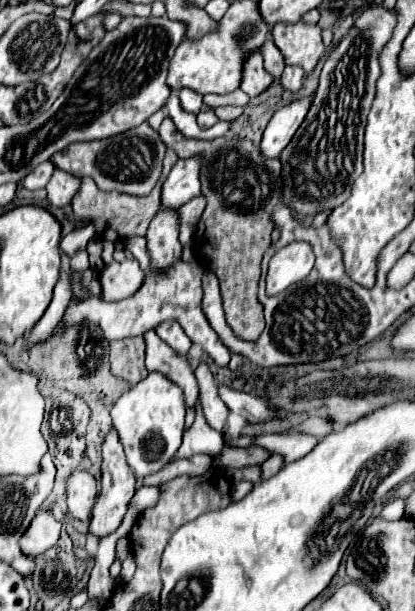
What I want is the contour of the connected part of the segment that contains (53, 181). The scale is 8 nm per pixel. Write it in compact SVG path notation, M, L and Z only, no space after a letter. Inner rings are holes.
M55 171L49 179L49 183L45 185L45 191L47 191L47 199L51 205L55 207L65 207L71 203L73 195L77 193L79 189L79 181L81 179L75 179L73 175L65 173L65 171Z

